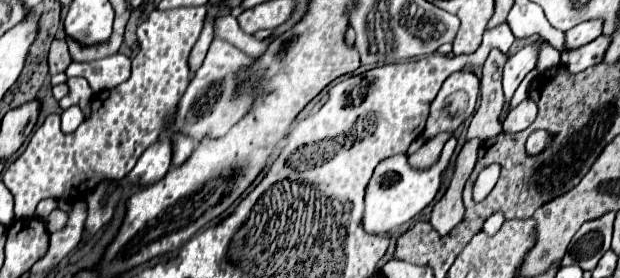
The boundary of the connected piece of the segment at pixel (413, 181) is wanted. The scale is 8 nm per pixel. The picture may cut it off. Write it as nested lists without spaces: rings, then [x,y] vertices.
[[[452,135],[452,139],[444,145],[440,161],[430,167],[428,171],[418,171],[412,169],[406,161],[406,155],[394,155],[388,159],[382,159],[378,163],[378,167],[372,173],[372,179],[368,181],[366,187],[366,199],[364,199],[364,219],[362,225],[370,235],[382,235],[382,233],[392,233],[394,229],[398,229],[400,225],[404,225],[406,221],[410,221],[414,215],[418,215],[438,193],[440,189],[440,181],[442,181],[442,173],[454,153],[456,147],[456,137]]]

